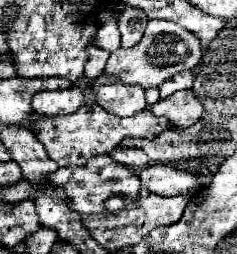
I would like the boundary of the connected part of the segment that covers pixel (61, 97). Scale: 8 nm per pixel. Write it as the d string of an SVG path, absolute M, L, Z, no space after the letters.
M73 85L65 91L41 91L33 97L33 111L37 115L69 115L75 113L81 105L85 105L87 97L79 85Z

